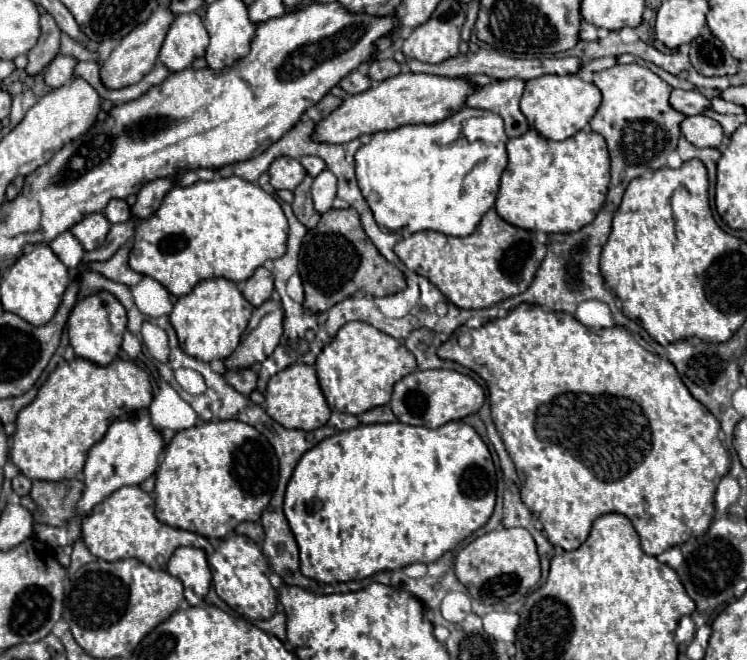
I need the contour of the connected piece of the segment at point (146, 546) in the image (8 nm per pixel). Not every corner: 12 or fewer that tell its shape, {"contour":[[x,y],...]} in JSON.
{"contour":[[123,486],[81,524],[93,556],[165,570],[195,532],[153,514],[153,498]]}

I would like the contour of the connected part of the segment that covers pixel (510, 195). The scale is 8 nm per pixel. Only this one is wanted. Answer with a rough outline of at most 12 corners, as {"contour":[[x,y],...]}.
{"contour":[[597,132],[511,138],[495,210],[545,234],[603,208]]}

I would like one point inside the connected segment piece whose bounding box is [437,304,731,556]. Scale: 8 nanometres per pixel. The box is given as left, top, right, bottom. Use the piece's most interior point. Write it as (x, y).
(596, 424)

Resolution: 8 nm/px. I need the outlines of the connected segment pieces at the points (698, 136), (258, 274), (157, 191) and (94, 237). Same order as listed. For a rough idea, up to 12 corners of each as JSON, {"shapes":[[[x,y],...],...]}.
{"shapes":[[[703,114],[685,118],[681,132],[697,148],[719,148],[719,122]],[[265,268],[243,286],[245,300],[253,308],[273,294],[273,276]],[[173,180],[147,182],[131,206],[135,220],[147,220],[159,208]],[[91,214],[71,228],[83,250],[99,248],[109,220]]]}

